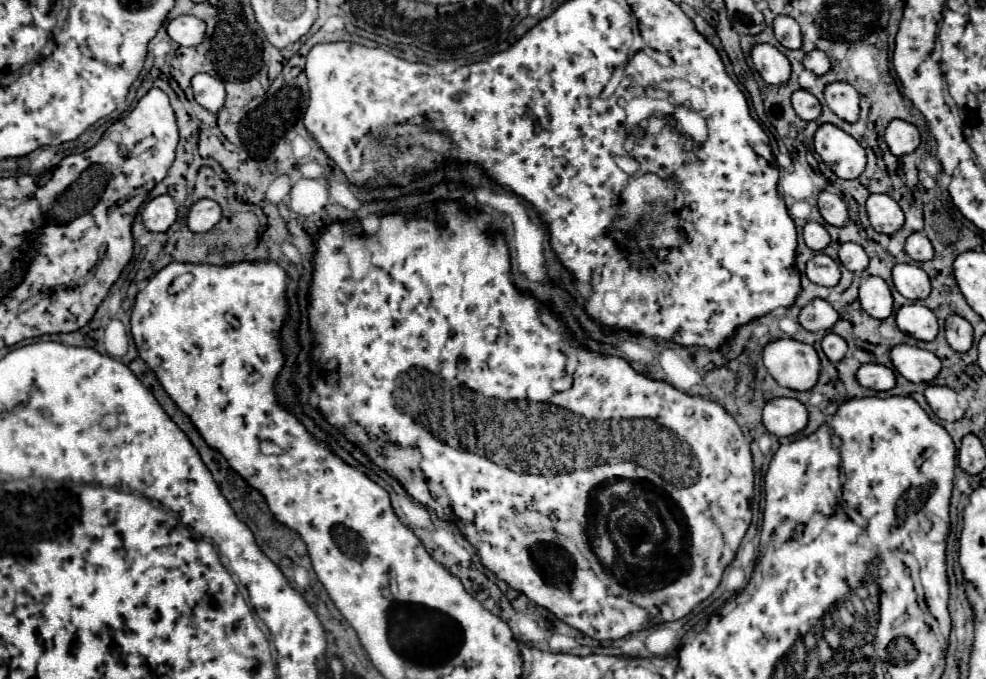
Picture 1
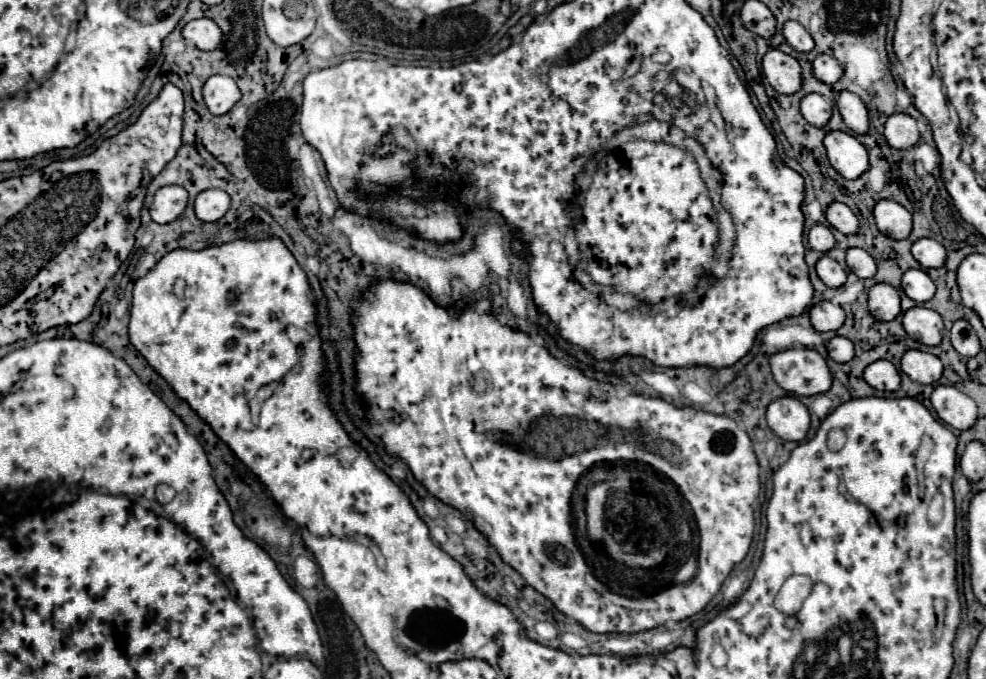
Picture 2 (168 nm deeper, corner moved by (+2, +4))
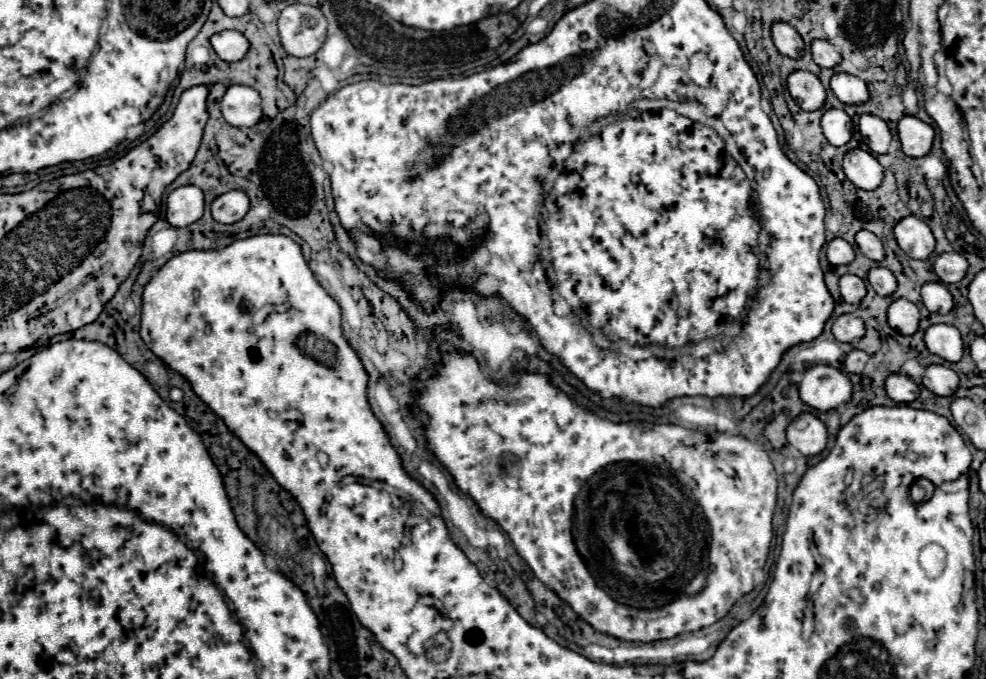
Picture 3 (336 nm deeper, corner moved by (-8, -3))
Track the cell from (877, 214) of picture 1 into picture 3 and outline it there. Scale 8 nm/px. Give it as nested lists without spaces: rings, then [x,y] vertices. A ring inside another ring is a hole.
[[[914,215],[904,217],[894,227],[894,235],[896,235],[900,249],[912,259],[922,259],[922,261],[928,259],[936,245],[936,239],[934,239],[930,227]]]

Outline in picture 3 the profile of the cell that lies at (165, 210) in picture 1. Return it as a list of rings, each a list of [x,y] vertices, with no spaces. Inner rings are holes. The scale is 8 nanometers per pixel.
[[[184,185],[174,189],[166,201],[166,217],[172,227],[188,227],[204,213],[204,193],[200,187]]]

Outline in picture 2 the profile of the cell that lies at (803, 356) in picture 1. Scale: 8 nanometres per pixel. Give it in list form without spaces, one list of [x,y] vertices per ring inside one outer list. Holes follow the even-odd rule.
[[[790,348],[772,354],[770,368],[778,386],[796,396],[822,394],[832,386],[826,360],[812,348]]]

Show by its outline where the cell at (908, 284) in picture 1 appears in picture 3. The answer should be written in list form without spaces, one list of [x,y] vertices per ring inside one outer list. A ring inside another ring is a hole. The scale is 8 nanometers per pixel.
[[[926,283],[922,287],[922,303],[932,313],[950,313],[954,307],[952,295],[944,283]]]

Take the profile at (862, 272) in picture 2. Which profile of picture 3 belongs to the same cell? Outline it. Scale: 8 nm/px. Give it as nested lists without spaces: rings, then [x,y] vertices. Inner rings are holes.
[[[884,267],[872,269],[868,275],[868,281],[880,297],[890,297],[896,291],[896,277]]]

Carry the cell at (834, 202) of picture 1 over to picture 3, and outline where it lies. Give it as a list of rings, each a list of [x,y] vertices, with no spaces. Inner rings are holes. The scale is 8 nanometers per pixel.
[[[866,229],[858,231],[856,243],[858,243],[860,251],[862,251],[868,259],[878,261],[878,263],[884,259],[884,245],[882,245],[882,241],[880,241],[874,233],[870,233],[870,231],[866,231]]]

